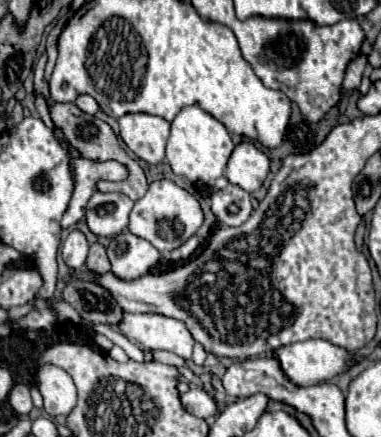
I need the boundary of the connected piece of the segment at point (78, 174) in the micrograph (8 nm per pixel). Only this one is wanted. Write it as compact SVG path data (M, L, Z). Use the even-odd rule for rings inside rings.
M70 156L70 166L72 166L72 182L74 182L74 192L68 204L68 210L64 212L62 218L62 228L74 226L86 210L86 202L90 196L96 192L96 182L100 178L104 180L124 180L126 168L114 160L108 162L98 162L86 158L74 158Z

